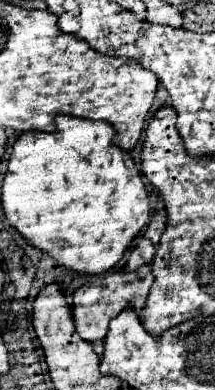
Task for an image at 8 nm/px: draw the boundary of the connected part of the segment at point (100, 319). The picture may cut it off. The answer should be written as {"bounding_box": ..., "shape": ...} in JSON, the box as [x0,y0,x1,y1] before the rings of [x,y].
{"bounding_box":[73,265,153,343],"shape":[[[143,265],[143,267],[139,267],[133,273],[125,273],[125,271],[107,273],[103,279],[77,289],[73,293],[73,321],[75,321],[75,329],[81,335],[81,339],[85,339],[89,343],[103,341],[105,335],[107,335],[109,321],[115,315],[119,315],[119,311],[131,307],[133,311],[139,313],[143,309],[151,285],[153,285],[151,267],[149,265]]]}

